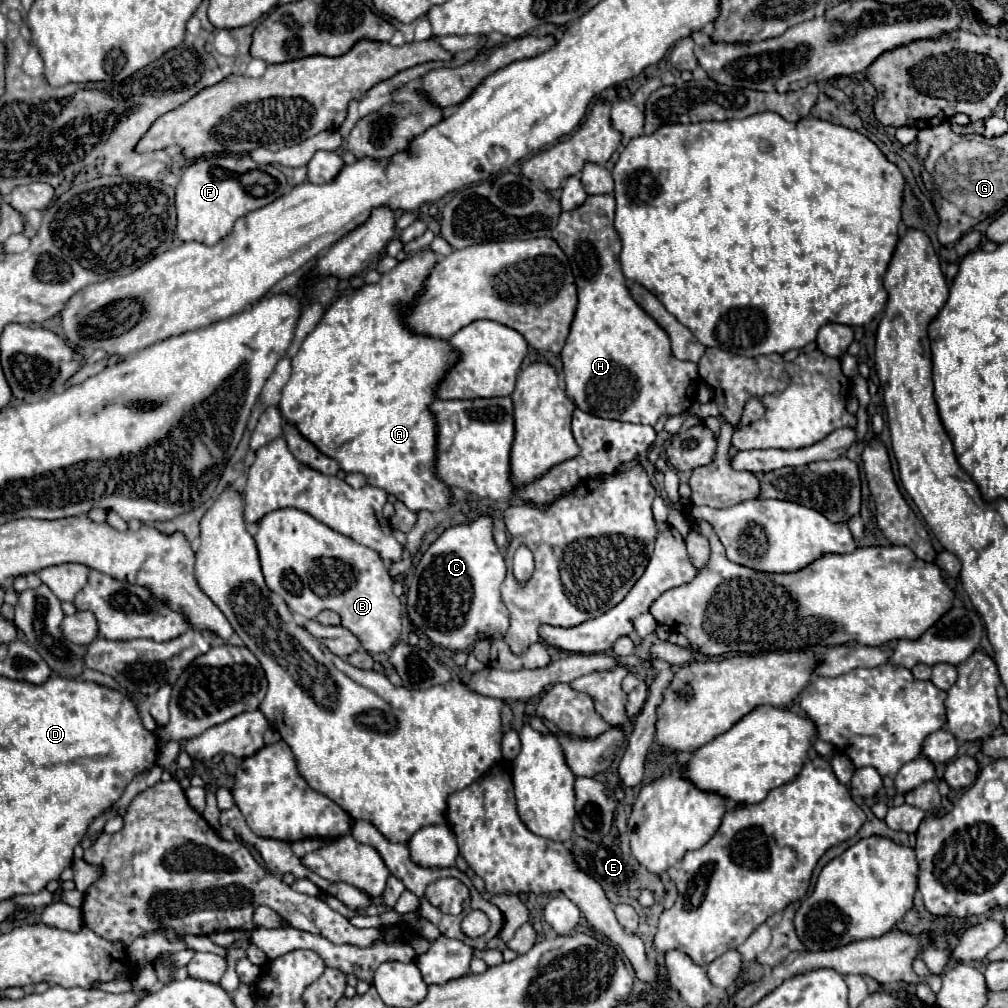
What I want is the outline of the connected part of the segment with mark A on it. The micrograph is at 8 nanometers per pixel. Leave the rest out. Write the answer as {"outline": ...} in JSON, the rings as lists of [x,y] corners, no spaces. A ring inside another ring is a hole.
{"outline":[[[422,250],[382,274],[378,284],[362,286],[332,302],[292,358],[292,376],[282,390],[282,400],[278,404],[284,418],[322,454],[338,460],[346,474],[364,474],[370,486],[388,492],[412,512],[440,512],[446,510],[452,500],[450,488],[436,474],[438,424],[430,406],[436,400],[440,382],[460,360],[460,352],[452,348],[448,340],[420,334],[406,326],[406,318],[424,294],[424,282],[436,262],[436,252]]]}

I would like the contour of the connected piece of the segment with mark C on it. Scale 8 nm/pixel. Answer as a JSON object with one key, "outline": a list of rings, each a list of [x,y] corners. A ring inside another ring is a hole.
{"outline":[[[482,514],[468,524],[456,524],[444,530],[444,534],[424,552],[420,564],[414,570],[412,584],[408,588],[408,614],[412,626],[424,632],[432,642],[438,642],[450,650],[466,650],[476,640],[490,638],[494,634],[506,634],[510,624],[508,608],[500,598],[500,584],[504,582],[504,556],[498,552],[498,546],[492,536],[494,524],[492,516]]]}

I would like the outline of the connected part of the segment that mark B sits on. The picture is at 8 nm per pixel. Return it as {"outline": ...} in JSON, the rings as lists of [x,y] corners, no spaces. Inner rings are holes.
{"outline":[[[296,508],[274,510],[266,514],[258,524],[260,524],[260,530],[254,536],[254,540],[258,546],[258,554],[260,554],[262,574],[266,578],[268,588],[280,594],[292,612],[298,612],[304,618],[316,618],[322,610],[334,610],[336,614],[340,614],[342,626],[348,628],[360,640],[360,646],[366,652],[382,654],[394,646],[402,630],[402,604],[394,596],[392,592],[394,582],[388,570],[384,568],[380,556],[374,550],[362,544],[356,544],[352,538],[340,532],[334,532],[326,524],[318,522],[310,514],[296,510]],[[320,558],[332,558],[340,562],[316,562]]]}

